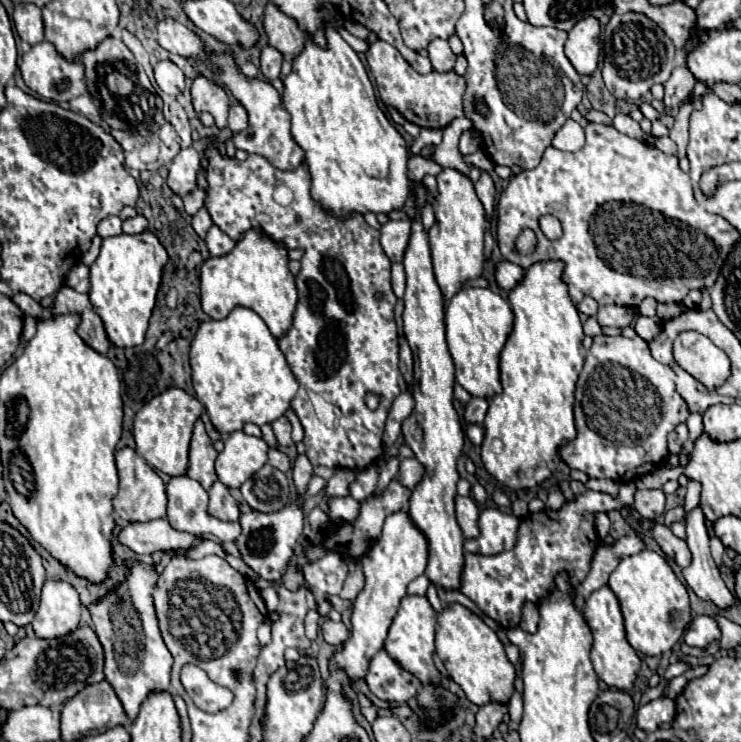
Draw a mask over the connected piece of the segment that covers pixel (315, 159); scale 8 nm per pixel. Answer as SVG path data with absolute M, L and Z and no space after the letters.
M323 22L323 34L327 46L315 44L313 34L305 32L305 46L293 58L291 74L283 78L283 104L291 114L291 134L305 150L305 162L311 172L311 194L323 204L325 210L333 212L335 216L349 216L349 212L387 214L391 210L399 210L409 196L407 144L377 106L373 84L357 52L329 22Z

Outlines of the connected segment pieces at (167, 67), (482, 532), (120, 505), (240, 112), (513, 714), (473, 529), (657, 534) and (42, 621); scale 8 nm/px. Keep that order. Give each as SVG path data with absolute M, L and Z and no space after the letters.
M161 60L155 64L155 80L157 86L169 96L177 96L185 90L185 76L171 60Z
M483 508L479 514L479 536L465 540L465 550L473 554L499 554L503 550L511 550L515 546L519 518L513 514L503 514L497 508Z
M123 448L115 452L117 472L119 472L119 492L113 498L113 510L127 522L151 522L157 518L167 516L167 494L165 494L165 482L159 478L159 474L141 460L141 456L131 450Z
M241 104L231 106L231 110L229 110L229 128L233 130L233 134L247 128L247 110Z
M515 692L509 700L509 718L513 722L519 722L523 714L523 700L521 700L521 692Z
M455 496L457 522L463 530L463 536L477 536L477 504L471 496Z
M651 522L651 536L657 540L657 544L661 546L661 550L673 558L681 568L685 568L691 562L691 552L687 548L687 542L677 538L665 524L659 522Z
M45 580L41 592L41 604L31 622L33 630L41 638L63 636L79 624L81 600L77 590L65 580Z

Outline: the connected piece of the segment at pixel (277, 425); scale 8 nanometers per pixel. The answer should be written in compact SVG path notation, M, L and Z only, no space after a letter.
M281 416L277 418L273 424L271 424L273 432L275 432L275 438L281 446L291 446L293 440L291 440L291 422L287 420L287 416Z

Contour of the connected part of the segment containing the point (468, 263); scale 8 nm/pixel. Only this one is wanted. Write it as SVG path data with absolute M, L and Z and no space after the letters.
M443 168L437 174L437 198L431 200L435 210L435 226L429 230L429 246L437 284L445 300L463 288L465 280L479 278L483 272L483 236L485 236L485 210L477 198L471 178L455 168Z

